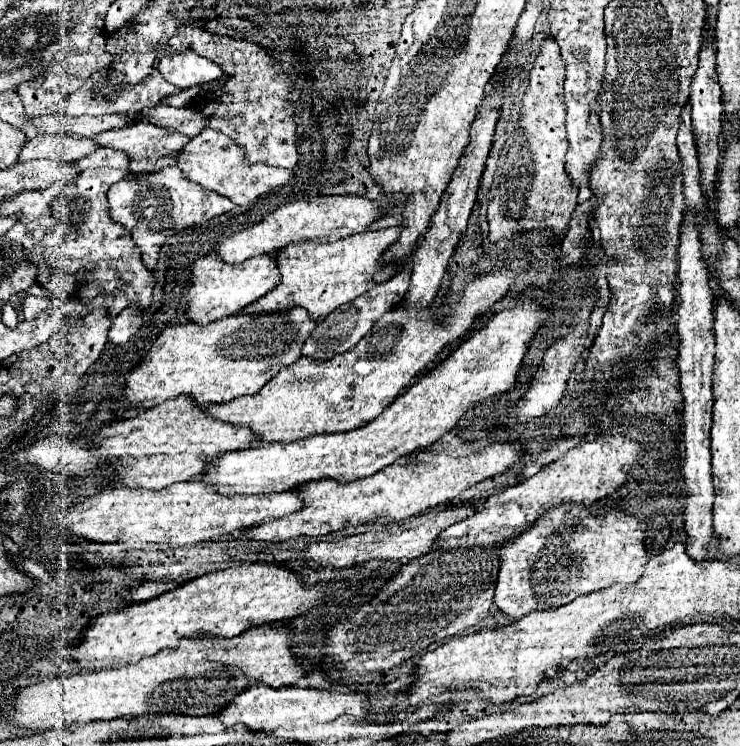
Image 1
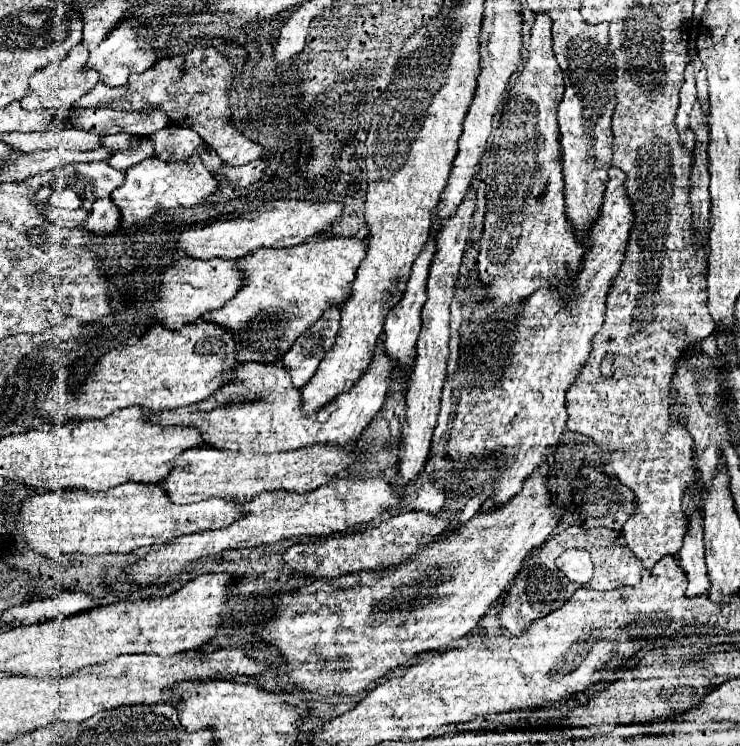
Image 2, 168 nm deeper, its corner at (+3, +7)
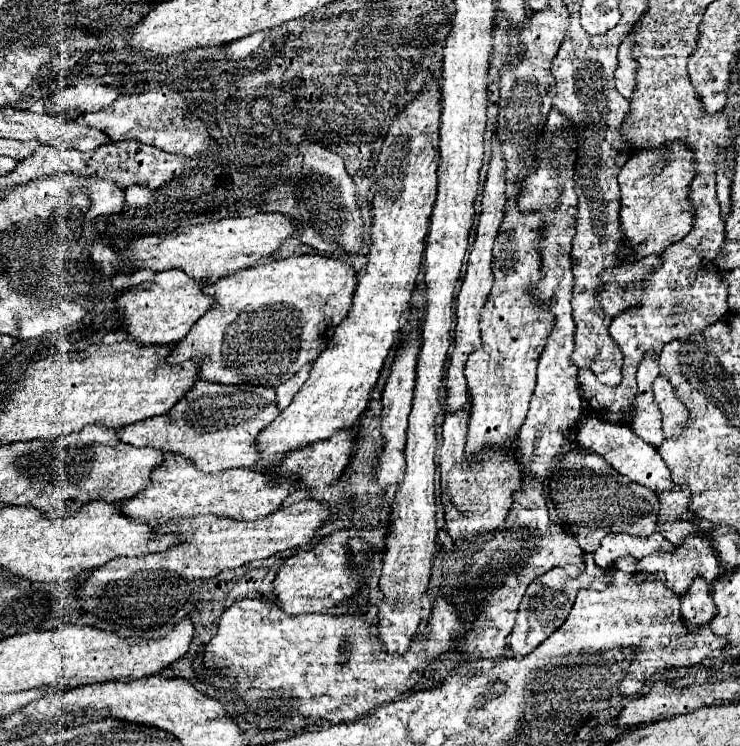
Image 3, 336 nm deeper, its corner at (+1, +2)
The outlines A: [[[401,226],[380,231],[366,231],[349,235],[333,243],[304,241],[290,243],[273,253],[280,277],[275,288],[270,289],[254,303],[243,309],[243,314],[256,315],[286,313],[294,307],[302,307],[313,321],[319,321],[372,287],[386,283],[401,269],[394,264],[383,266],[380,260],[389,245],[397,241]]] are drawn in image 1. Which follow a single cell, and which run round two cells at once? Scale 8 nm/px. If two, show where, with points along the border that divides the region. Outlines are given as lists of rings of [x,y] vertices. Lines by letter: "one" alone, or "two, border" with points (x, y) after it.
A: one

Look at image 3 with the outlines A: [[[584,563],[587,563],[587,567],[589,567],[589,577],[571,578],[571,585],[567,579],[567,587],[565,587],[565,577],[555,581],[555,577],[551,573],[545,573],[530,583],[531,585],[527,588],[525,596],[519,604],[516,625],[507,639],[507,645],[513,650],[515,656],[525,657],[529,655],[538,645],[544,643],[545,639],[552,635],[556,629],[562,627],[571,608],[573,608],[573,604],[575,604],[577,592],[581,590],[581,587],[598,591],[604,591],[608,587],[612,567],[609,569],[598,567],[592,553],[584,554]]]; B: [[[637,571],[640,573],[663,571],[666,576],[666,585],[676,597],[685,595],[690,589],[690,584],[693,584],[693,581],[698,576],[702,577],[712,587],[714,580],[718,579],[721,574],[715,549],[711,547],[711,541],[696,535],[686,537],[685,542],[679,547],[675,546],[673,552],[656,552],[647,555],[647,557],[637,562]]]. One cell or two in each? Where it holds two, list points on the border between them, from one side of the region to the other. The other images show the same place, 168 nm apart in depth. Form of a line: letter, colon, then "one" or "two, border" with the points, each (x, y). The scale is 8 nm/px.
A: one
B: one

